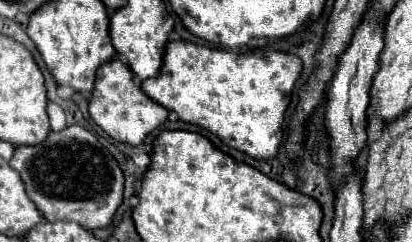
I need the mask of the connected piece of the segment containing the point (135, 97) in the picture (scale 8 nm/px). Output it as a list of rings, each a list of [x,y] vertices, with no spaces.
[[[121,59],[109,61],[107,65],[99,67],[95,91],[89,101],[89,113],[91,113],[93,121],[107,135],[111,135],[115,141],[121,141],[121,143],[127,143],[133,147],[141,145],[145,141],[145,137],[151,131],[155,131],[157,127],[161,127],[169,117],[169,111],[163,105],[155,103],[151,97],[147,97],[143,93],[141,85],[133,77],[133,71]]]

